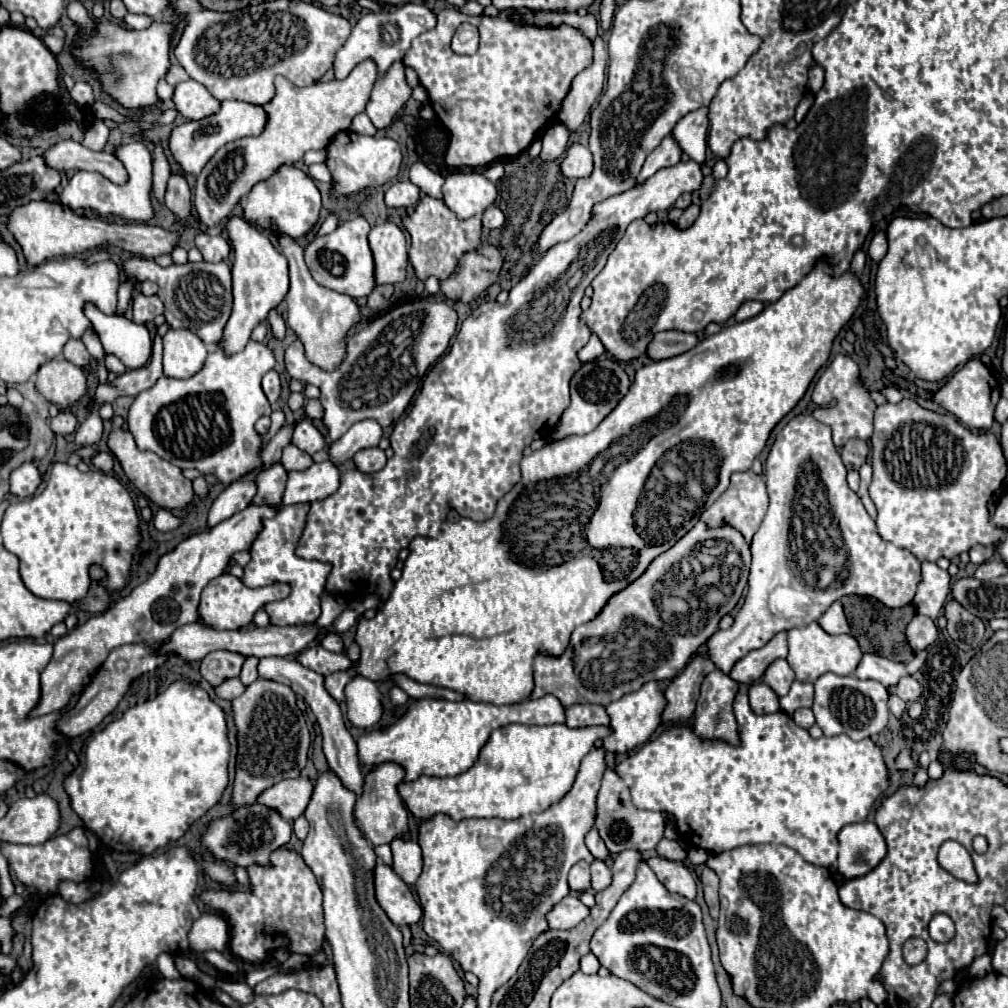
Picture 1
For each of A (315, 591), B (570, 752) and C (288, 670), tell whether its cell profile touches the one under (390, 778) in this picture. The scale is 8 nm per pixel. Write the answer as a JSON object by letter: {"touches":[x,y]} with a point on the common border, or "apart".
{"A":"apart","B":{"touches":[400,796]},"C":{"touches":[363,779]}}

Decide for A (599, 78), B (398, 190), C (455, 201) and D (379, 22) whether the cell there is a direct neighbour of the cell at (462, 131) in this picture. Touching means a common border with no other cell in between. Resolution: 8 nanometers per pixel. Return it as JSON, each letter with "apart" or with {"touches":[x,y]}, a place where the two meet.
{"A":{"touches":[575,76]},"B":"apart","C":{"touches":[467,168]},"D":{"touches":[420,34]}}

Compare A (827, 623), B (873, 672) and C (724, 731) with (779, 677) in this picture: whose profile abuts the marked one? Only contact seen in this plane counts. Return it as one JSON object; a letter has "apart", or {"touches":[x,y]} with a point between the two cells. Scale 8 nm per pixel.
{"A":"apart","B":"apart","C":"apart"}

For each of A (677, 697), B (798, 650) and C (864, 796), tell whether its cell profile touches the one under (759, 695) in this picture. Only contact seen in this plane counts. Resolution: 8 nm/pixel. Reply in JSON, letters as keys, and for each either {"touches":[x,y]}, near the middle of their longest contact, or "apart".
{"A":"apart","B":"apart","C":{"touches":[756,712]}}

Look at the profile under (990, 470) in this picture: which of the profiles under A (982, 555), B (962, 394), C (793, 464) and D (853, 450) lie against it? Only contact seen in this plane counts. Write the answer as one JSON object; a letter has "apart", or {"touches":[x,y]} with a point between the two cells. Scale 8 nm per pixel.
{"A":{"touches":[982,544]},"B":{"touches":[966,425]},"C":{"touches":[895,544]},"D":{"touches":[869,451]}}

